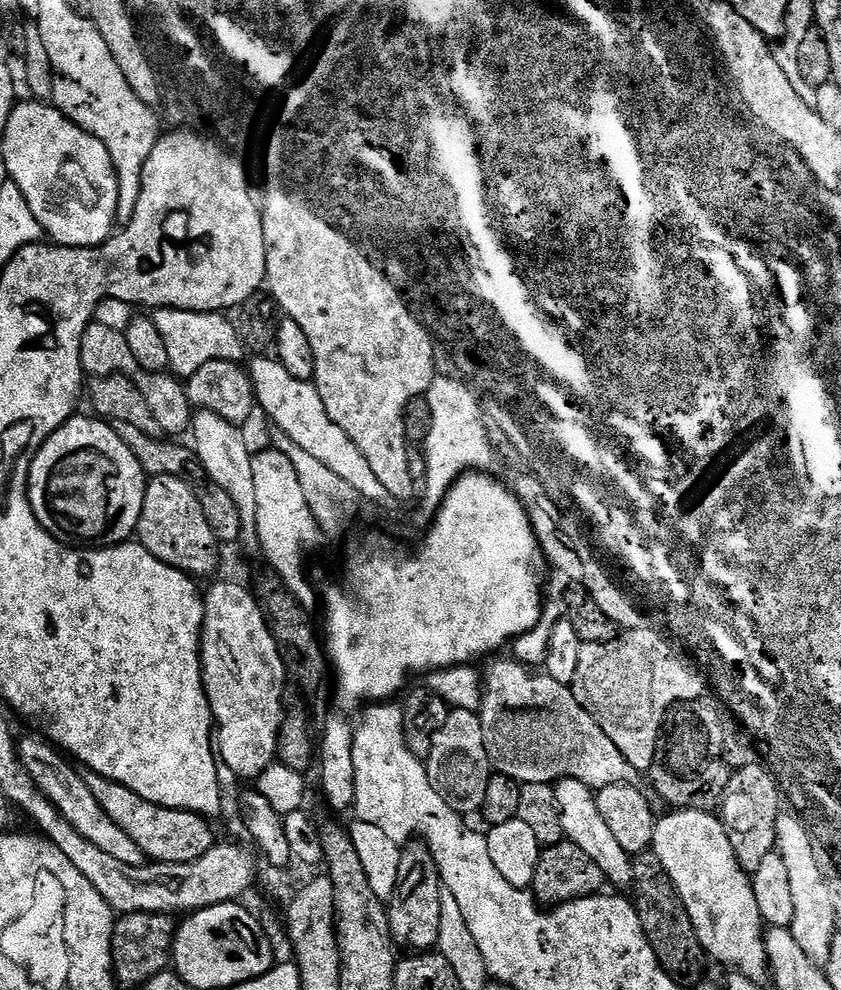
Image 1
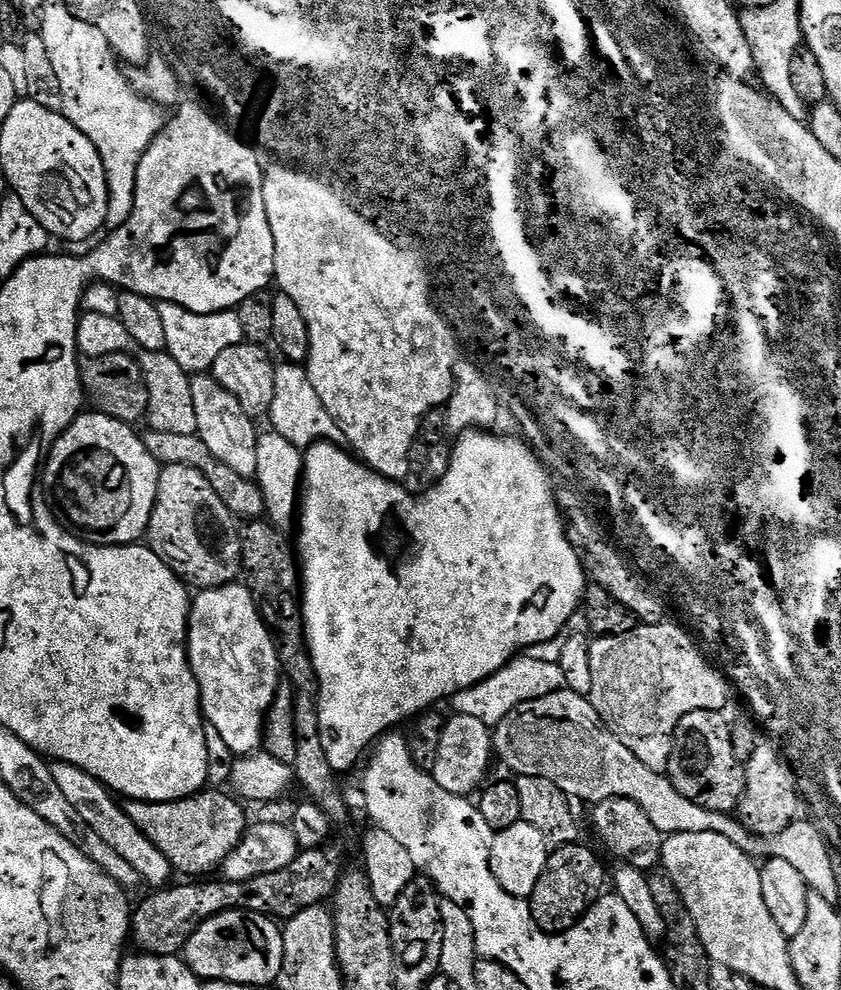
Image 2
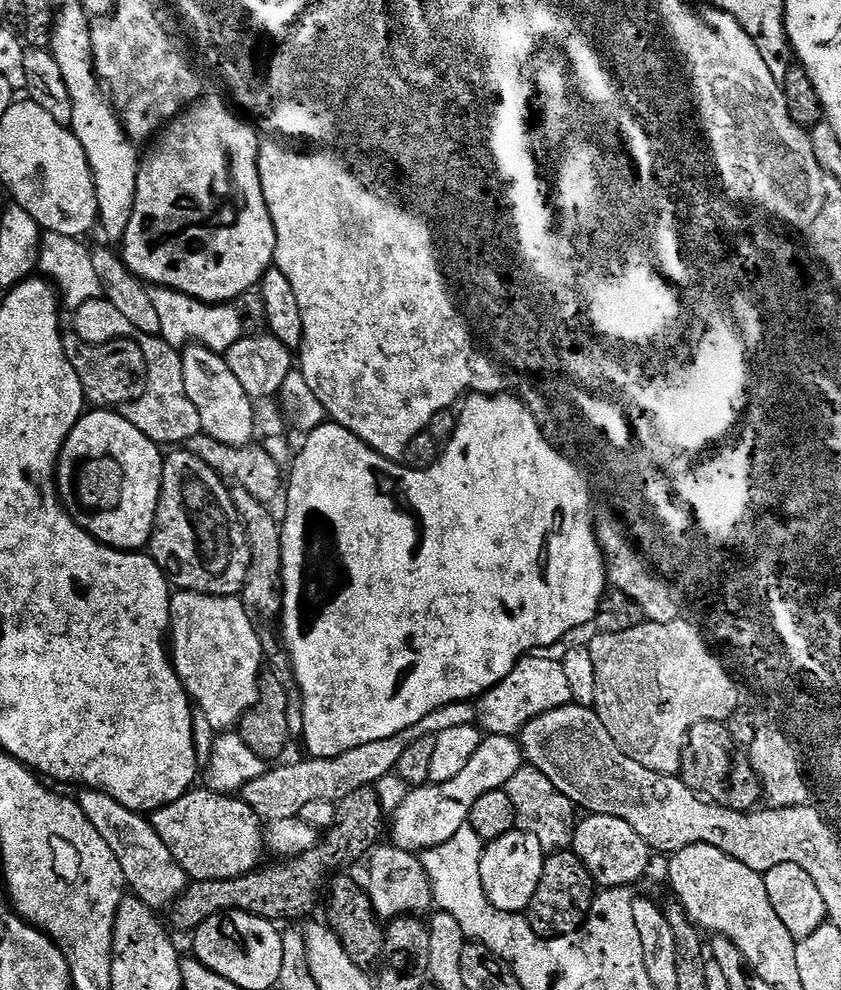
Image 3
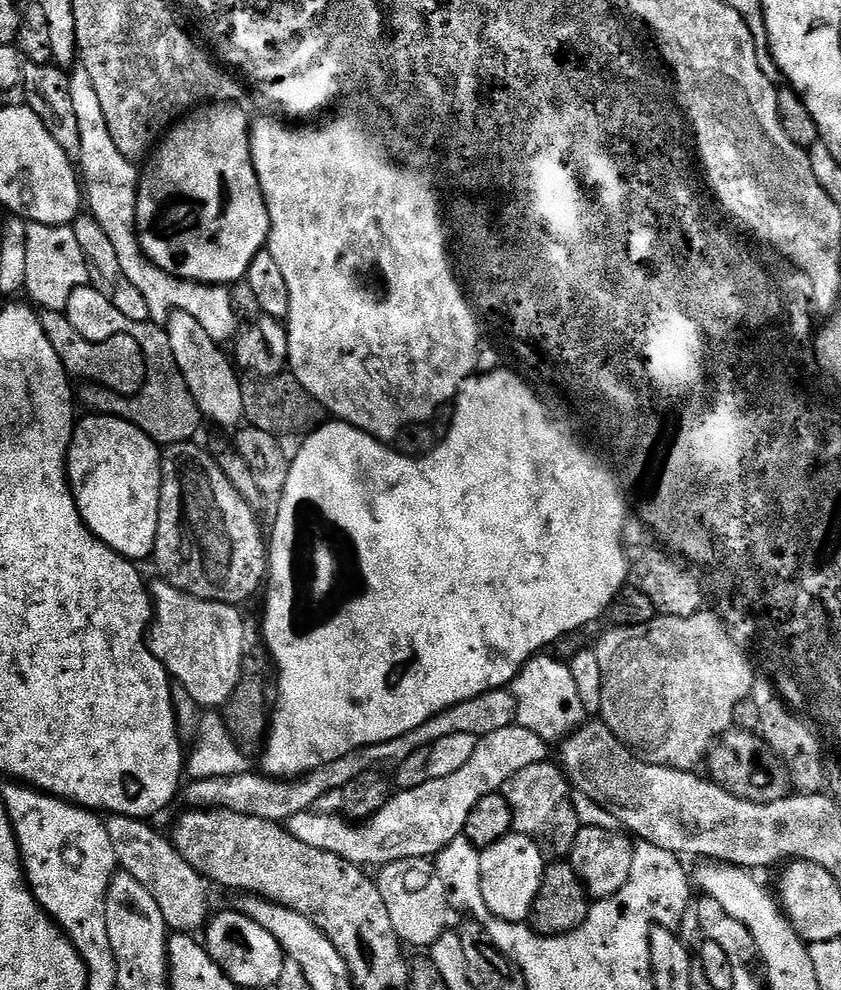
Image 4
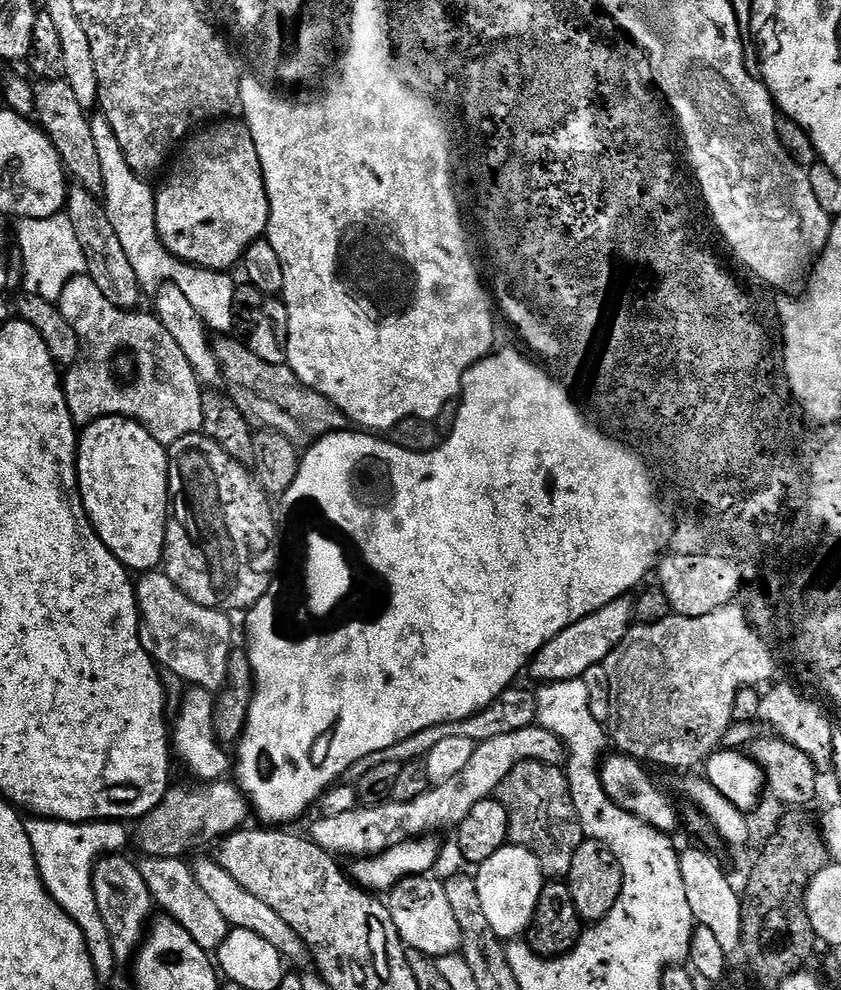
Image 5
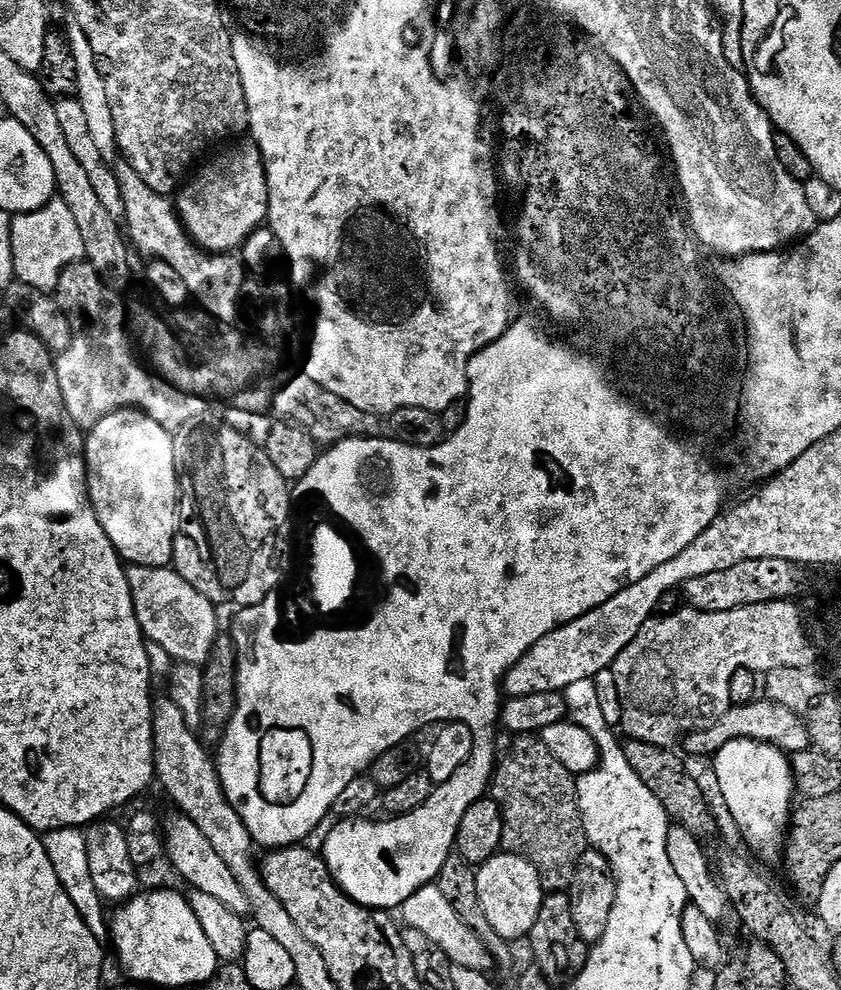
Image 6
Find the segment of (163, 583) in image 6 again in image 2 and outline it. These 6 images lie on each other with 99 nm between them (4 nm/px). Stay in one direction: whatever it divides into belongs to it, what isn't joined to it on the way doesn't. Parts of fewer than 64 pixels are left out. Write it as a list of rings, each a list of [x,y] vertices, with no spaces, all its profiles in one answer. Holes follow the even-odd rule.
[[[233,582],[221,588],[205,588],[191,597],[188,610],[188,661],[198,682],[200,711],[204,713],[206,723],[222,734],[233,757],[251,756],[261,747],[264,739],[264,722],[268,719],[277,692],[281,691],[282,673],[276,642],[260,617],[247,584]]]

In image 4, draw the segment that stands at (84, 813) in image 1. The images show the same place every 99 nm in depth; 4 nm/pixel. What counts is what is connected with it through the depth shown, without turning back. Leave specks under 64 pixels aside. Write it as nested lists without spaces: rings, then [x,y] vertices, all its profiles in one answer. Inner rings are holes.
[[[109,815],[106,823],[110,834],[110,843],[114,845],[116,863],[126,874],[130,874],[158,902],[158,910],[162,910],[162,918],[167,922],[169,929],[176,934],[196,934],[207,925],[210,919],[208,912],[208,888],[204,877],[199,876],[178,854],[171,839],[162,836],[151,828],[151,823],[134,816]]]

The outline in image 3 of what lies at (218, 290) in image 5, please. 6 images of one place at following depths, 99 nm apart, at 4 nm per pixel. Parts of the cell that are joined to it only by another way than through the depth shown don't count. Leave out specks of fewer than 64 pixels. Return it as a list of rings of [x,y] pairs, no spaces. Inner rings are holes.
[[[79,2],[66,5],[55,13],[50,51],[58,64],[58,70],[62,70],[62,78],[72,103],[71,130],[78,142],[82,142],[82,150],[86,150],[86,158],[90,162],[98,198],[99,231],[104,231],[113,242],[119,242],[126,234],[126,226],[130,226],[141,157],[136,156],[137,145],[124,133],[119,116],[112,109],[96,78],[96,67],[92,64],[91,29],[89,13],[84,11]],[[152,286],[148,288],[148,293],[158,314],[159,337],[170,346],[183,349],[189,344],[201,344],[215,352],[227,354],[230,346],[234,346],[234,342],[238,342],[245,335],[242,318],[231,303],[203,304],[200,300],[175,292],[173,288]]]

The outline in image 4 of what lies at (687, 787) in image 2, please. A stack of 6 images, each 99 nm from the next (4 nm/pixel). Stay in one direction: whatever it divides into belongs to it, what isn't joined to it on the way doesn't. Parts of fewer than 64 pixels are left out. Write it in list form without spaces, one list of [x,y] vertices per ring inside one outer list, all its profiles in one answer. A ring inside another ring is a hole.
[[[729,730],[712,746],[712,751],[706,757],[707,775],[712,783],[726,789],[743,800],[755,804],[769,804],[778,802],[782,797],[789,795],[790,777],[788,767],[776,755],[764,737],[752,732],[736,732]]]

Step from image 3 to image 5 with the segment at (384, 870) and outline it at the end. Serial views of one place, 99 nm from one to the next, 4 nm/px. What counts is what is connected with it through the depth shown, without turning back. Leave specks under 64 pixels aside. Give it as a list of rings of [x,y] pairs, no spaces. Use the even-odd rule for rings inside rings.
[[[428,874],[407,876],[390,889],[386,903],[390,910],[390,918],[405,945],[427,956],[439,958],[459,953],[462,941],[460,927],[454,919],[454,910],[450,910],[450,902],[446,899],[443,883],[439,879],[431,880],[432,878]]]

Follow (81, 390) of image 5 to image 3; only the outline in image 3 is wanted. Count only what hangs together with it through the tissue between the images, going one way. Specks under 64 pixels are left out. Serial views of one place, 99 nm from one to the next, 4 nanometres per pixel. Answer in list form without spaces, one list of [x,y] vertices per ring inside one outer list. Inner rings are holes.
[[[106,299],[91,300],[86,306],[78,306],[71,317],[75,335],[81,336],[91,344],[109,344],[111,340],[123,340],[134,337],[137,344],[144,349],[144,357],[148,359],[148,385],[140,400],[123,405],[122,415],[146,438],[161,446],[184,446],[190,438],[201,435],[202,429],[198,410],[194,410],[194,402],[186,394],[186,382],[182,379],[181,349],[170,346],[159,336],[147,336],[134,330],[130,321]]]

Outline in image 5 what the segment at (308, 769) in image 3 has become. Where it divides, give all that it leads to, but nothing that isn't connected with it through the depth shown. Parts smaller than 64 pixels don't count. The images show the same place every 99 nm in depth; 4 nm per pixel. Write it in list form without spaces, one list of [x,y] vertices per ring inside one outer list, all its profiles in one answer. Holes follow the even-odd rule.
[[[520,687],[507,688],[505,692],[498,694],[498,698],[494,698],[494,702],[490,702],[490,706],[486,706],[481,712],[470,718],[459,720],[453,724],[430,726],[426,730],[390,746],[384,752],[375,752],[358,762],[354,762],[354,766],[350,766],[347,779],[352,782],[360,780],[362,774],[366,774],[366,770],[374,770],[374,766],[378,766],[384,760],[399,765],[408,764],[411,760],[420,760],[427,756],[430,750],[434,750],[434,745],[437,742],[443,742],[445,738],[470,738],[479,742],[490,738],[498,738],[502,734],[514,734],[514,730],[526,730],[533,727],[536,724],[536,694],[535,691],[529,690],[527,692],[526,689]],[[231,779],[204,782],[198,787],[201,788],[169,787],[162,802],[158,802],[150,814],[140,817],[135,825],[136,832],[134,828],[134,844],[141,848],[144,856],[178,860],[187,857],[187,852],[195,844],[219,841],[249,823],[248,798]]]

